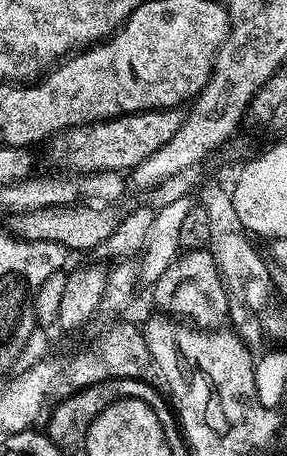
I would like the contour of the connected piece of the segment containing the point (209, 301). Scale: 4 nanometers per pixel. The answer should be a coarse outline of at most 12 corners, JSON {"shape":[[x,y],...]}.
{"shape":[[208,248],[179,252],[152,285],[166,313],[216,329],[230,309]]}

